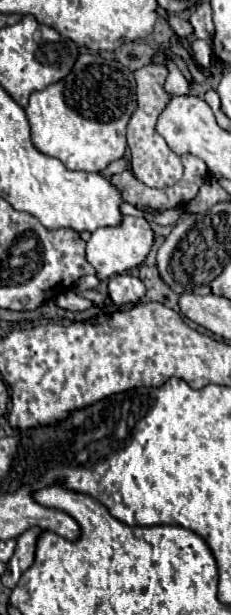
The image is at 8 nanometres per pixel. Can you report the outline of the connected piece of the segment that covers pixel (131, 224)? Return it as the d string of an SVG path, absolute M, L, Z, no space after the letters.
M123 215L119 225L101 227L91 235L91 239L87 241L87 261L95 267L99 279L109 279L113 275L121 275L133 267L143 265L151 251L153 241L155 241L155 235L147 219Z

